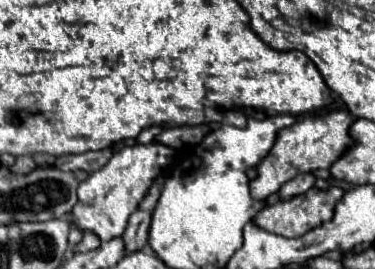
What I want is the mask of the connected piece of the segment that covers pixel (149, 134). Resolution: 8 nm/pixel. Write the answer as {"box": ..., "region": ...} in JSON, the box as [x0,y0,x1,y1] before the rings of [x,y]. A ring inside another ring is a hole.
{"box":[137,126,163,144],"region":[[[151,126],[144,129],[137,137],[137,142],[140,144],[148,144],[155,140],[155,138],[162,132],[163,127]]]}

